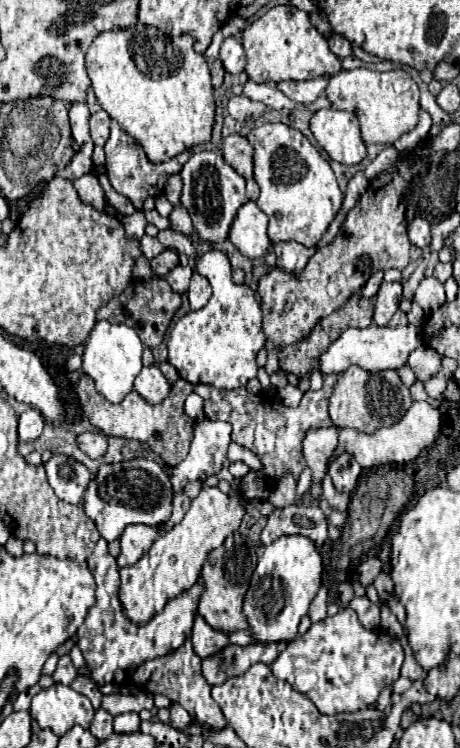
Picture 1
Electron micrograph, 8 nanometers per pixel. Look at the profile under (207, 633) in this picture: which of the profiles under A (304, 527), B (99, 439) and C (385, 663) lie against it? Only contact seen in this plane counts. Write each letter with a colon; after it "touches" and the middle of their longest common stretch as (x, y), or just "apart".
A: apart
B: apart
C: apart

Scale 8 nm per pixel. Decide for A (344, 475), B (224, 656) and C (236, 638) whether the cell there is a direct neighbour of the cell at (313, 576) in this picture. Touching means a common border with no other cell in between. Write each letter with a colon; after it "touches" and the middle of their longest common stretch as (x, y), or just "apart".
A: apart
B: touches (271, 643)
C: touches (251, 635)

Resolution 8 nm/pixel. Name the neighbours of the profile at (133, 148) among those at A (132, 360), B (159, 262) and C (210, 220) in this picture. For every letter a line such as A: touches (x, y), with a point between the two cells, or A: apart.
A: apart
B: apart
C: touches (185, 163)

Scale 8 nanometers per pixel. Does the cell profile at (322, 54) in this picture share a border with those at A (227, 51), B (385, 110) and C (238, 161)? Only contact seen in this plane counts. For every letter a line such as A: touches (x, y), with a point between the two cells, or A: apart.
A: touches (244, 52)
B: touches (336, 73)
C: apart

